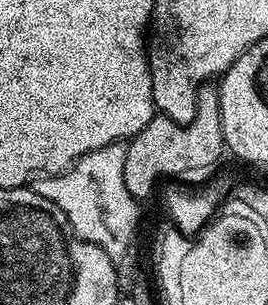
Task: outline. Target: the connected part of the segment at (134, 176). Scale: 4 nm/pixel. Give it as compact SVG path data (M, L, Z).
M208 83L198 90L196 114L192 122L177 124L172 122L172 118L156 114L148 126L144 126L144 130L130 137L124 158L124 186L128 186L128 194L142 202L145 201L145 196L153 194L154 187L156 192L158 180L181 182L186 186L205 184L219 171L218 159L222 152L224 153L224 141L218 88L213 83Z

